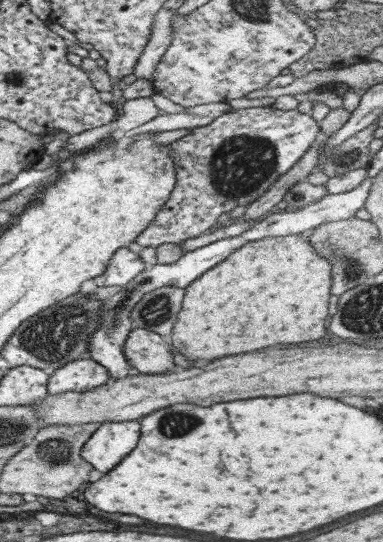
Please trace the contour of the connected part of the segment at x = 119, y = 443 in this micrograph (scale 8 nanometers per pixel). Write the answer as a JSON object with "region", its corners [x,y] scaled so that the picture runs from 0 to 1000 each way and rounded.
{"region":[[[360,775],[269,779],[209,825],[206,841],[238,860],[238,865],[279,873],[352,825],[358,810]]]}

